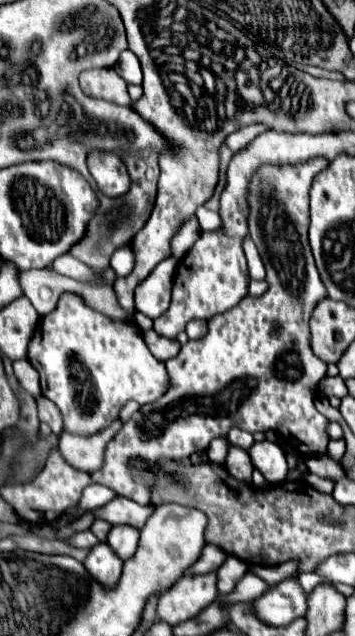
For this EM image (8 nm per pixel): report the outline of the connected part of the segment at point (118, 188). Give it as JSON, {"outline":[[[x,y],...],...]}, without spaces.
{"outline":[[[101,149],[89,151],[87,165],[98,189],[105,195],[121,197],[129,191],[129,171],[115,153]]]}

